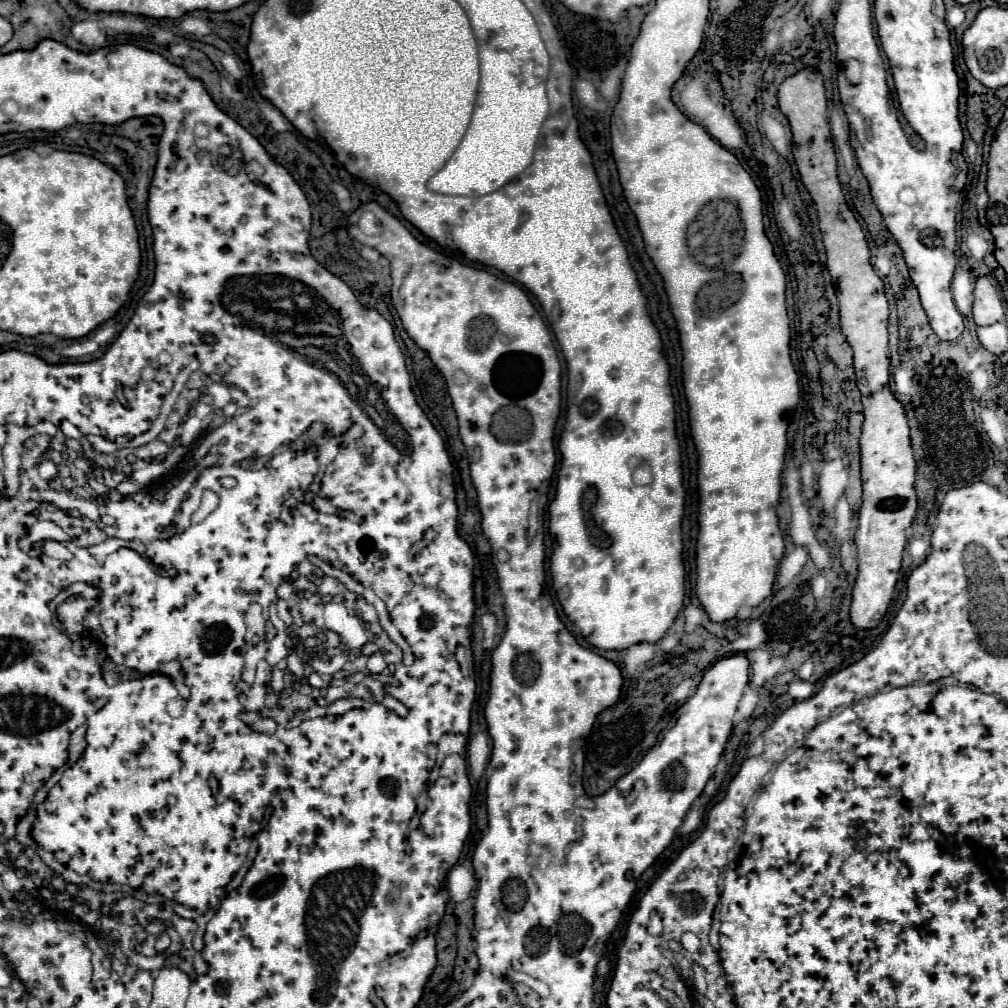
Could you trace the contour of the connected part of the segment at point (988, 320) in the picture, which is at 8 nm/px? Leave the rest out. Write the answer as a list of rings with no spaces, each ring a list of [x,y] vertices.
[[[979,278],[975,286],[973,320],[977,326],[991,326],[1003,320],[1003,302],[997,294],[995,284],[989,278]]]

